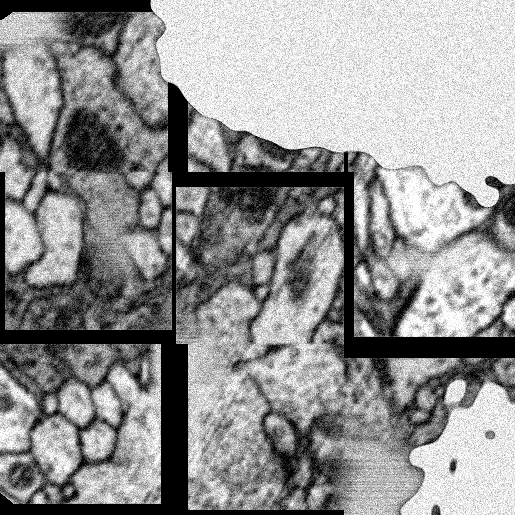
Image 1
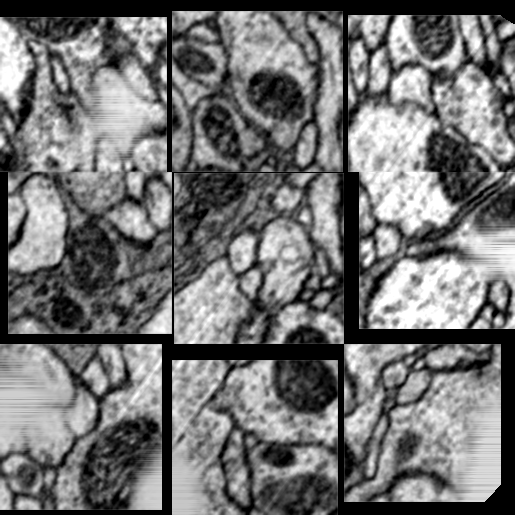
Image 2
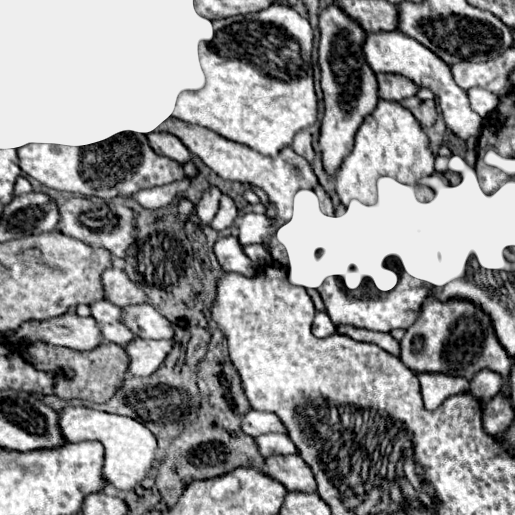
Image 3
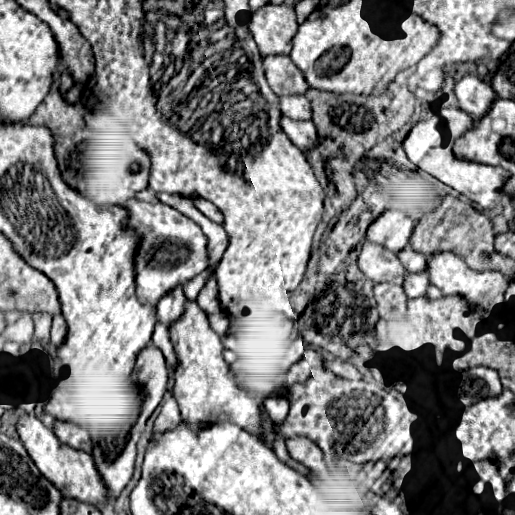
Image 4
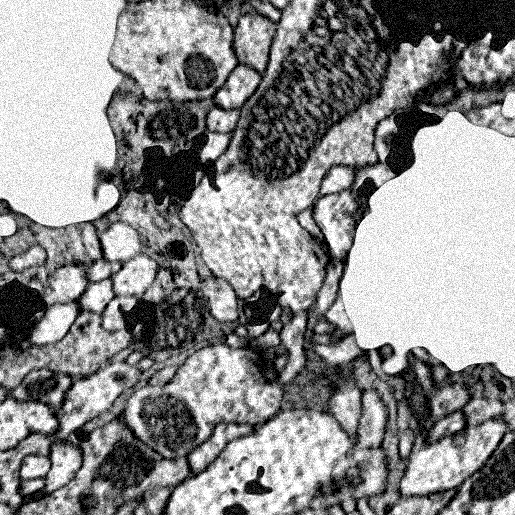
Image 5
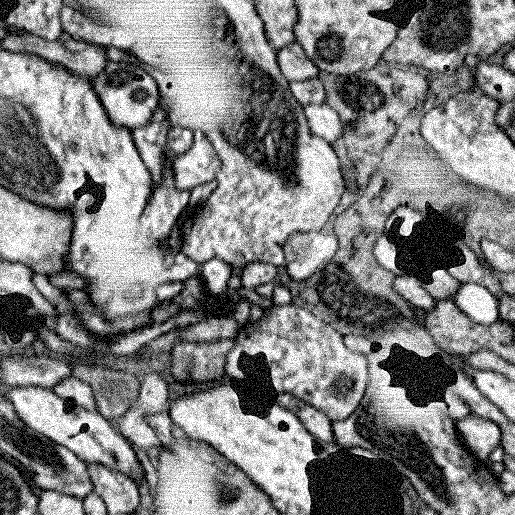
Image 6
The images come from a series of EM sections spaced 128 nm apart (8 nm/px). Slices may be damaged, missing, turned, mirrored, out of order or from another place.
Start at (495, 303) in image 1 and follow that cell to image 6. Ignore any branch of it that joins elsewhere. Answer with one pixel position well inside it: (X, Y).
(72, 158)

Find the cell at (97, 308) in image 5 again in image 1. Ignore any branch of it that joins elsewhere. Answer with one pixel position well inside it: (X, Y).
(163, 184)

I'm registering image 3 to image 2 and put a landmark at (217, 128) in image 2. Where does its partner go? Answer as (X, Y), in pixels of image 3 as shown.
(116, 223)

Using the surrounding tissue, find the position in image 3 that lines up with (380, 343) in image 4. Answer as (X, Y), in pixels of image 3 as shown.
(102, 242)

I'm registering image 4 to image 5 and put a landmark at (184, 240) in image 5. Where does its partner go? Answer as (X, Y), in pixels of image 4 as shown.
(343, 238)

